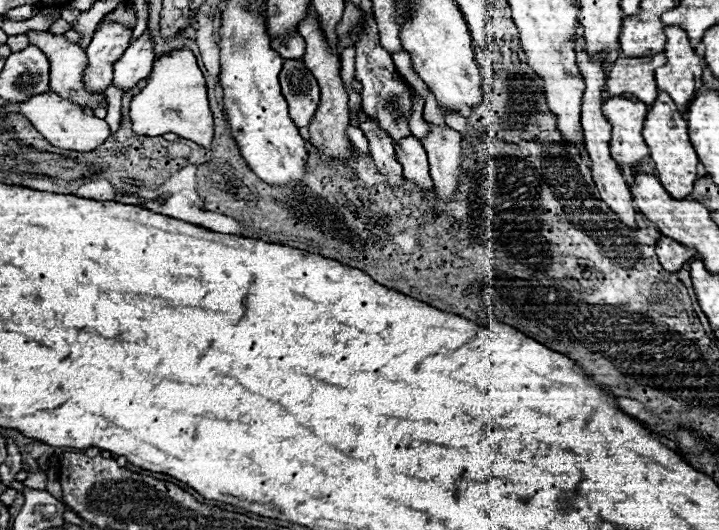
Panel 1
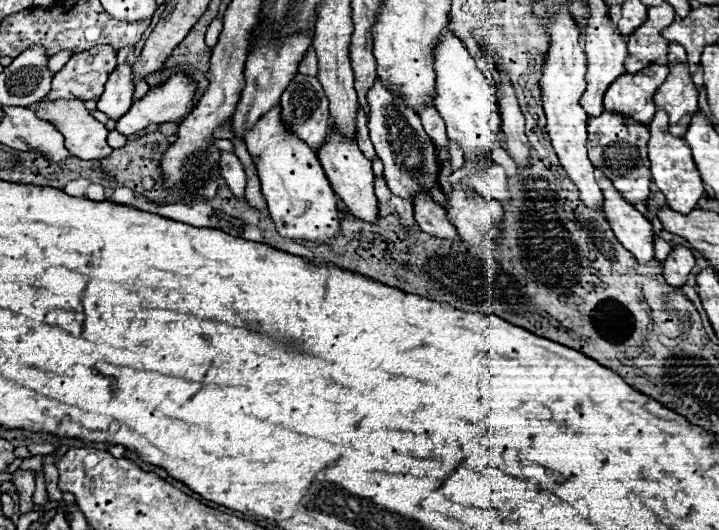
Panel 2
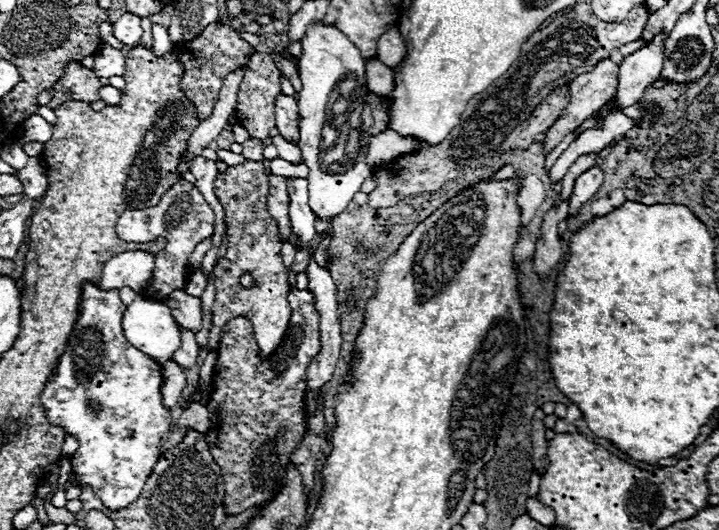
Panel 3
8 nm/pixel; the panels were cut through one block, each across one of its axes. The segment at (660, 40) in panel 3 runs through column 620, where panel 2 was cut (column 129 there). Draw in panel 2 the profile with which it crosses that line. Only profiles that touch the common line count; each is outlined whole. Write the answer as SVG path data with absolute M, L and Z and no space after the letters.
M118 64L106 82L106 90L98 100L96 110L108 114L110 118L120 120L132 106L134 82L132 82L132 64Z

